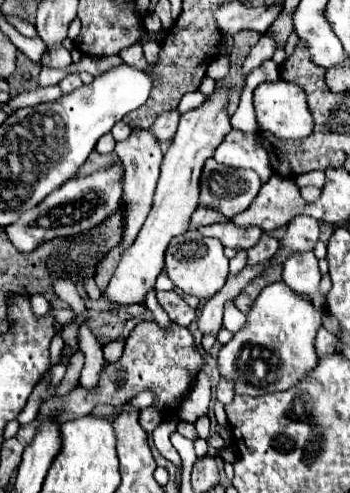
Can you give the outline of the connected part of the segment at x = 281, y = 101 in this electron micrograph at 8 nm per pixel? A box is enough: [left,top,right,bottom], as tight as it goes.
[254,80,312,140]

